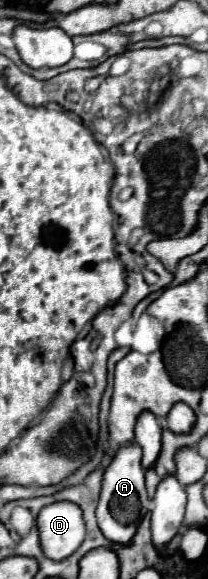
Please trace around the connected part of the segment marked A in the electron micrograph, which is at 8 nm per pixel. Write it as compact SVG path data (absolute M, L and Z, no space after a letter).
M131 444L117 452L117 456L113 458L103 476L103 490L97 504L97 524L103 536L113 544L129 546L139 528L145 500L147 492L145 492L145 472L141 468L141 448L137 444Z

